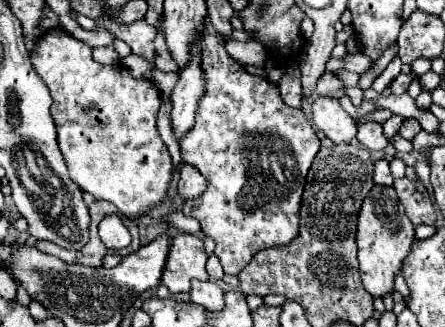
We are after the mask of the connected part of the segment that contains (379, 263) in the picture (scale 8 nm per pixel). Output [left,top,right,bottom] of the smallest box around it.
[358,185,414,297]

